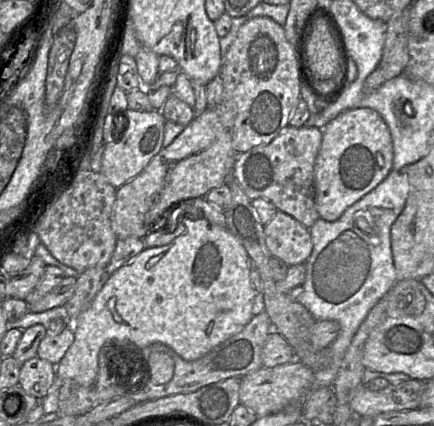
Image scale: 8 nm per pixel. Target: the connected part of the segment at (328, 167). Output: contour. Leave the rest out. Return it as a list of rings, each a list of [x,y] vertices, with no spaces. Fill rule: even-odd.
[[[368,107],[351,108],[336,116],[322,129],[322,141],[315,159],[313,181],[319,218],[333,222],[390,172],[393,144],[385,121]]]

